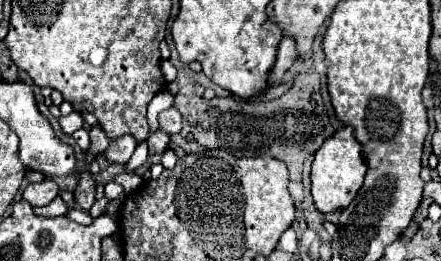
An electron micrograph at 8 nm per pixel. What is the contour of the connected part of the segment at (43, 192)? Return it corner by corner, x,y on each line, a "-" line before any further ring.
44,179
40,183
30,183
22,193
24,201
28,201
32,207
48,205
56,195
58,195
58,185
52,179

